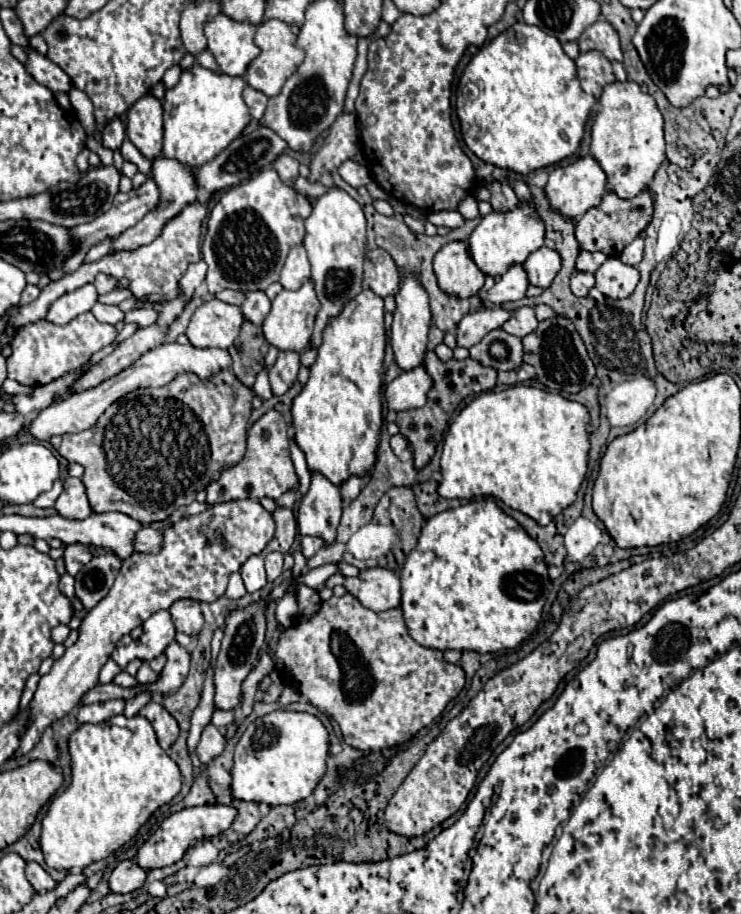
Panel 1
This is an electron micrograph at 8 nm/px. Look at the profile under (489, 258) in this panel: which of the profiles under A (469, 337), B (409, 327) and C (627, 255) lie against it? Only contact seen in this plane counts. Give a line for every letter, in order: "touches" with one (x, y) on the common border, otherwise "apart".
A: apart
B: apart
C: apart

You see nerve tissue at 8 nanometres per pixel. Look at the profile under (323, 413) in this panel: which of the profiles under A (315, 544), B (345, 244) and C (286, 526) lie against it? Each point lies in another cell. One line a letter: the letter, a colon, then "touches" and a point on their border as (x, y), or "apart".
A: apart
B: touches (336, 316)
C: apart

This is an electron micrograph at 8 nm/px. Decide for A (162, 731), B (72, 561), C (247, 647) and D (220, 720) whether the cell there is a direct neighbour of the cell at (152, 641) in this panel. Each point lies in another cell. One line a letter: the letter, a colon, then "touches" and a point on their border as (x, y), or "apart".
A: apart
B: apart
C: apart
D: apart

